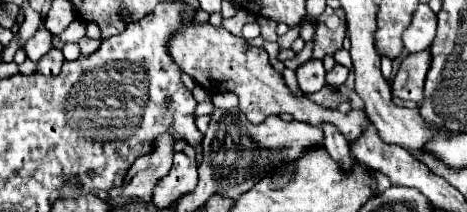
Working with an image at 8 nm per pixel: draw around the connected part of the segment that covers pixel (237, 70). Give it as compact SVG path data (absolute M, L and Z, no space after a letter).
M187 23L187 27L181 29L175 39L171 39L171 57L181 67L181 71L189 73L209 93L233 91L239 97L241 111L251 123L261 123L269 115L291 113L297 121L307 121L311 125L333 123L347 137L347 141L355 139L355 135L363 131L363 123L369 123L365 111L351 109L349 113L341 113L337 109L323 109L315 103L309 103L309 99L305 97L293 97L281 73L271 67L267 51L247 45L245 39L231 35L223 27L217 29L209 23L195 27L193 23Z

